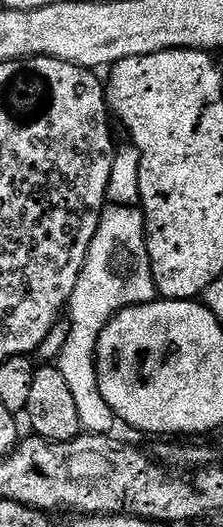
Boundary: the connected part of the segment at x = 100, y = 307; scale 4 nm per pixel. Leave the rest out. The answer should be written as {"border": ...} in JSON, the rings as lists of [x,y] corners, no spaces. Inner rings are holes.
{"border":[[[111,206],[103,208],[81,277],[77,277],[71,302],[66,308],[65,315],[69,320],[67,340],[57,360],[61,377],[65,377],[69,390],[73,392],[77,417],[81,417],[83,431],[88,435],[111,435],[117,427],[113,409],[109,409],[109,401],[101,397],[101,385],[97,381],[95,347],[101,333],[118,311],[142,303],[154,303],[157,299],[153,265],[147,248],[147,217],[138,206]]]}

